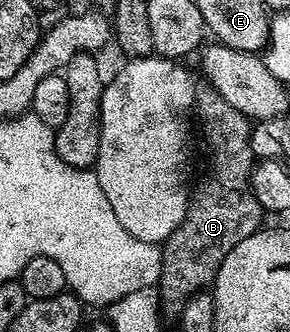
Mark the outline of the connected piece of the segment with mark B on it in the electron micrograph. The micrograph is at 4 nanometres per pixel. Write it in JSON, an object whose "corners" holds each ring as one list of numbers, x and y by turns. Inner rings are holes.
{"corners":[[205,88,196,95,195,118,201,121,201,134,205,137,205,150,209,159,205,162,205,171,201,179,192,187,189,206,186,216,168,239,161,246,161,281,159,293,166,303,177,302,184,304,193,294,202,293,212,287,217,278,223,260,227,260,227,252,239,244,239,240,247,240,256,230,262,229,263,211,255,200,252,190,249,189,249,178,253,175,255,155,251,141,251,122,244,114,231,108,211,88]]}

